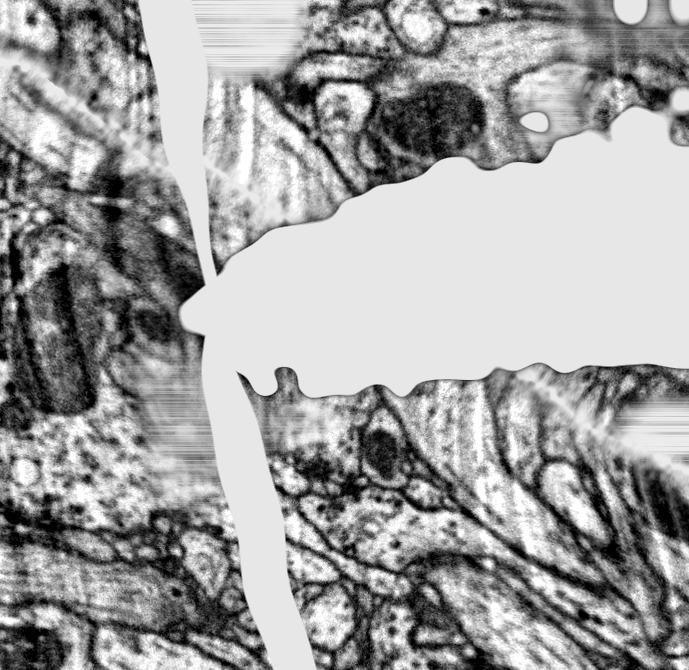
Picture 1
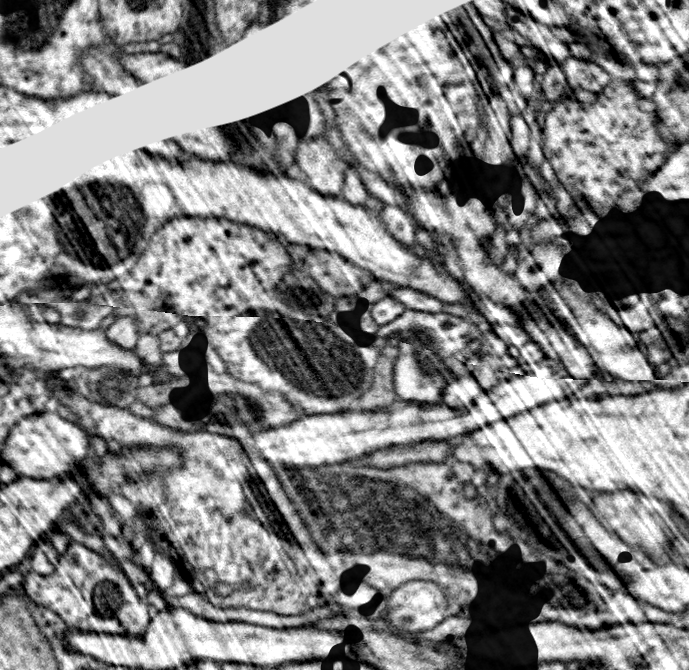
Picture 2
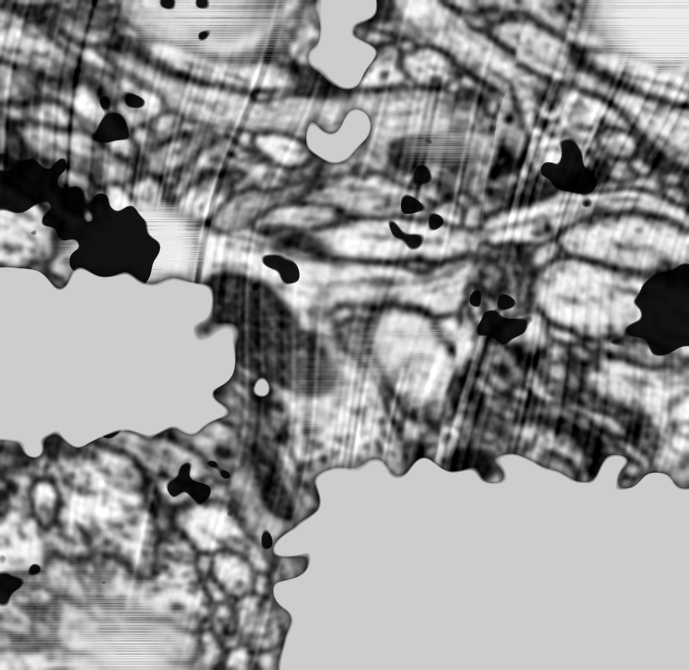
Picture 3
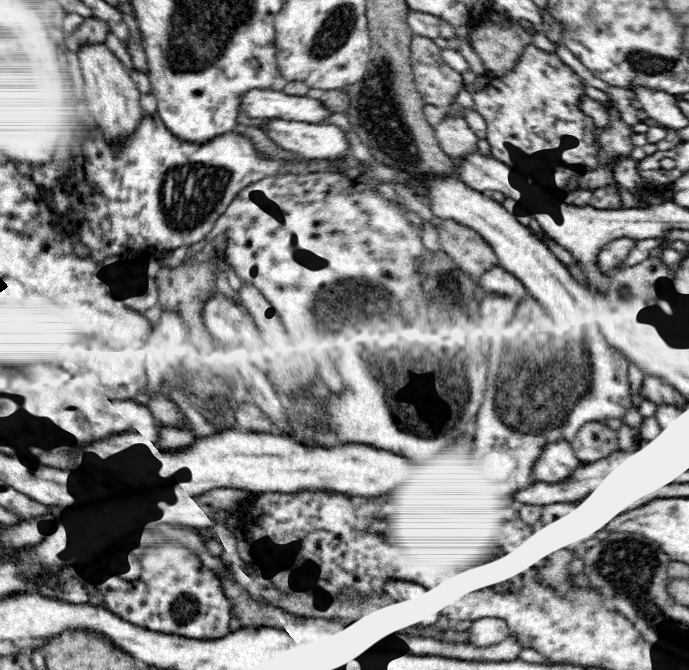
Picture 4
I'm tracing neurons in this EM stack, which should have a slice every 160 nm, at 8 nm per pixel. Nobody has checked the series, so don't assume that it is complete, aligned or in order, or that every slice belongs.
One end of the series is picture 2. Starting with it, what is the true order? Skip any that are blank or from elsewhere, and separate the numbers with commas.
2, 4, 3, 1

